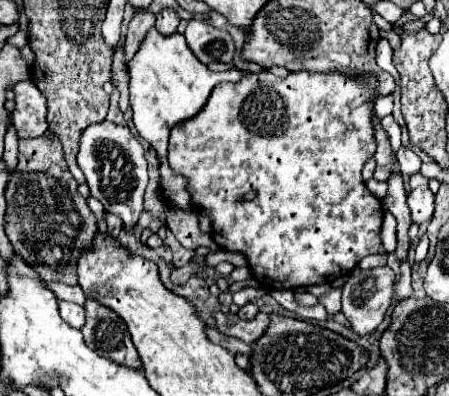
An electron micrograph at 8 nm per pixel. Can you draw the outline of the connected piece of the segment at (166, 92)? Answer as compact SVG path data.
M152 27L144 41L140 43L140 49L134 53L132 63L128 63L130 71L130 107L134 111L134 125L140 137L144 137L158 153L160 157L160 175L162 175L162 187L164 187L164 197L178 207L190 211L192 203L186 191L186 181L182 175L172 173L166 161L166 147L168 147L168 133L170 129L184 121L194 117L206 103L210 91L222 83L222 81L240 81L248 77L250 73L240 71L236 67L230 67L228 71L214 73L210 71L204 63L196 61L192 57L192 51L188 49L188 43L184 41L184 35L172 33L164 37L158 33L156 27Z

